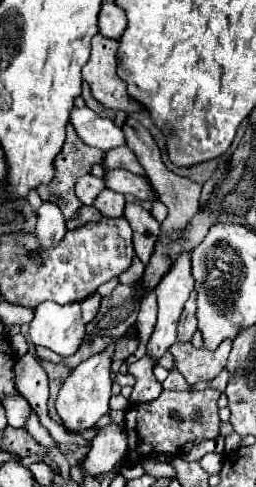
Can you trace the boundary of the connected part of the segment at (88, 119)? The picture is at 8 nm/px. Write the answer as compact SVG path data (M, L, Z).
M72 108L70 110L70 124L74 126L80 140L84 140L88 146L100 148L102 152L108 152L116 146L124 144L124 132L108 118L100 118L90 108Z

